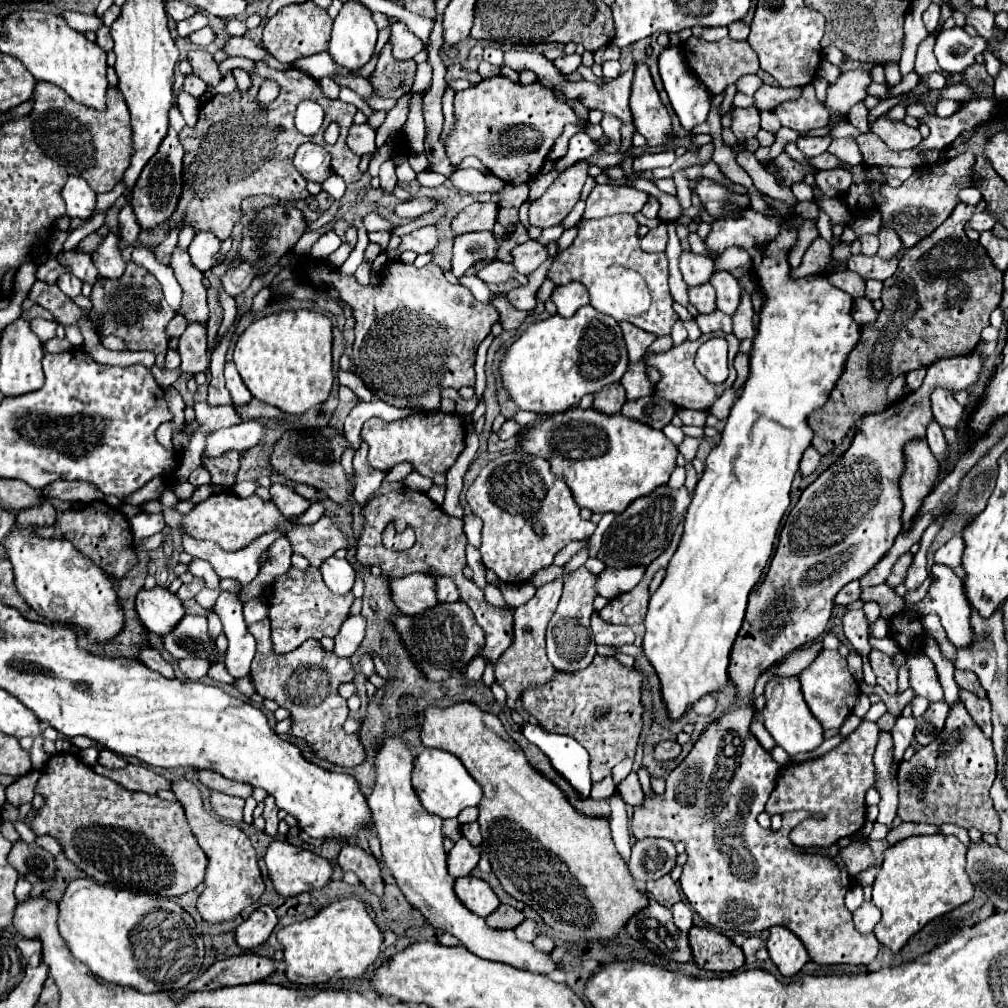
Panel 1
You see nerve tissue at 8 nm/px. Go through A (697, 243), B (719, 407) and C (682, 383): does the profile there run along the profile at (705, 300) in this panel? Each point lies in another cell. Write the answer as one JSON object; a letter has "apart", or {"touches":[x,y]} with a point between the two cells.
{"A":"apart","B":"apart","C":"apart"}

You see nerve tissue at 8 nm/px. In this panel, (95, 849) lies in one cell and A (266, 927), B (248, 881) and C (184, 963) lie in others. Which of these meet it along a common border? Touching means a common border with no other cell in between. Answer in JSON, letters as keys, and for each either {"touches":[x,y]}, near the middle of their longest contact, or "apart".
{"A":"apart","B":{"touches":[195,838]},"C":{"touches":[127,889]}}

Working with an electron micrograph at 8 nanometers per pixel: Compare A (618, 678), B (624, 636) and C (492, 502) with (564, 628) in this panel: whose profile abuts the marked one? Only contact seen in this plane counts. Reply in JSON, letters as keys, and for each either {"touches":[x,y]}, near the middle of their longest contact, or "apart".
{"A":{"touches":[579,669]},"B":{"touches":[591,629]},"C":{"touches":[538,570]}}

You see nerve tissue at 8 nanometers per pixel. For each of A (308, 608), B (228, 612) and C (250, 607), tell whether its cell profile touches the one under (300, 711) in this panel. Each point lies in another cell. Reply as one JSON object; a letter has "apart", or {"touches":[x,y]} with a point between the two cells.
{"A":{"touches":[272,641]},"B":{"touches":[255,648]},"C":{"touches":[258,621]}}

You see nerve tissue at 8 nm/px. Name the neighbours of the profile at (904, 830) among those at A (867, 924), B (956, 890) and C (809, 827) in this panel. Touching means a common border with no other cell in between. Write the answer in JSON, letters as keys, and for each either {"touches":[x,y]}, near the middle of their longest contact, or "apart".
{"A":"apart","B":{"touches":[913,835]},"C":"apart"}

